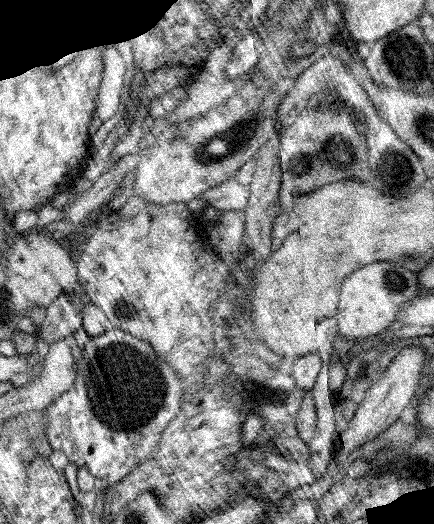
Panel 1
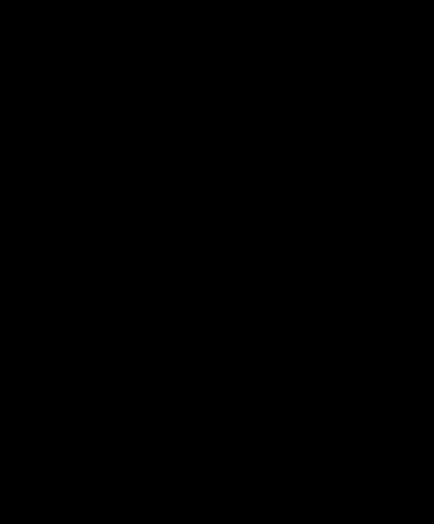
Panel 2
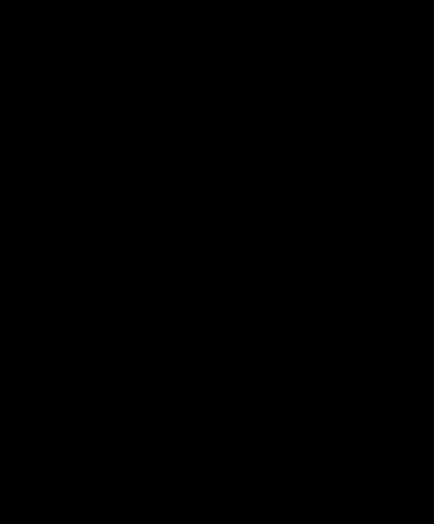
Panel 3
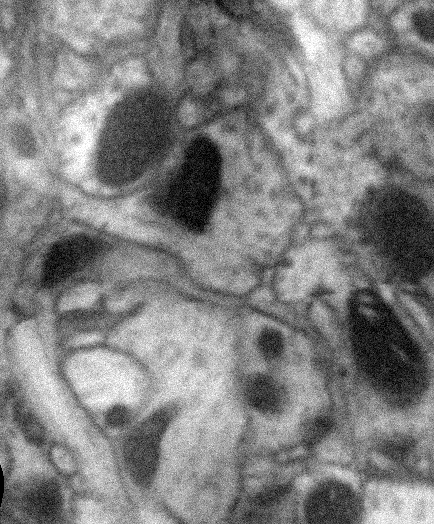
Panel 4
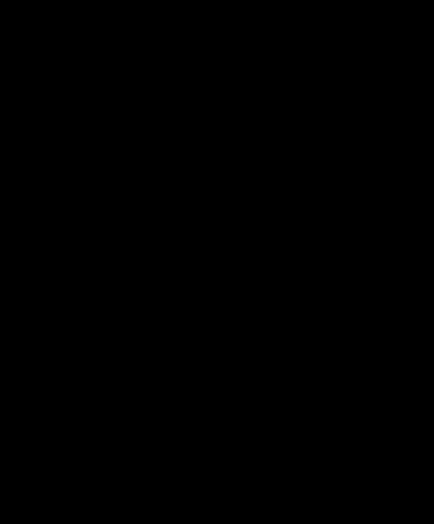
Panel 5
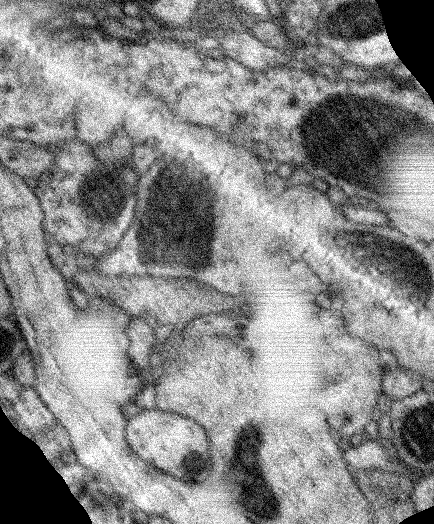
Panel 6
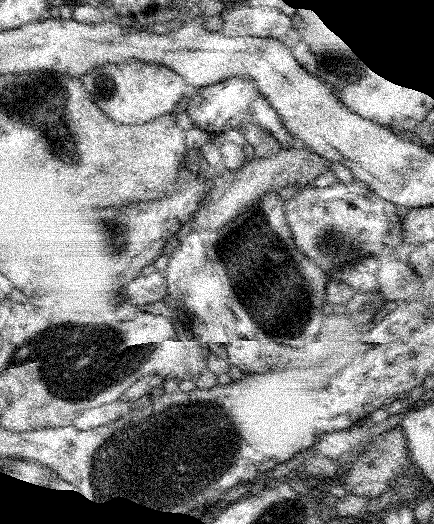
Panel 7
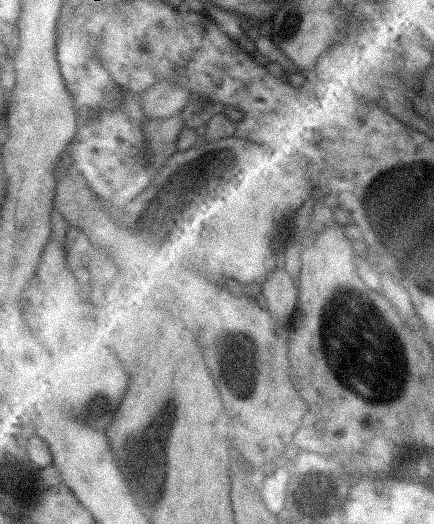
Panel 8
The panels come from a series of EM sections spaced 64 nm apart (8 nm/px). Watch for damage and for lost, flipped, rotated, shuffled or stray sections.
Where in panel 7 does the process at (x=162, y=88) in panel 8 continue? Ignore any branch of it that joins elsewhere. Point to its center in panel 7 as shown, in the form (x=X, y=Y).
(x=400, y=284)

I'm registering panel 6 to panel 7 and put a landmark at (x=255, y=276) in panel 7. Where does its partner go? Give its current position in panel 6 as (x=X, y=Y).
(x=182, y=225)

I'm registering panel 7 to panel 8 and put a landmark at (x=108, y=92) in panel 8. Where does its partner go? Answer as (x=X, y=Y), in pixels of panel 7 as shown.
(x=415, y=235)

